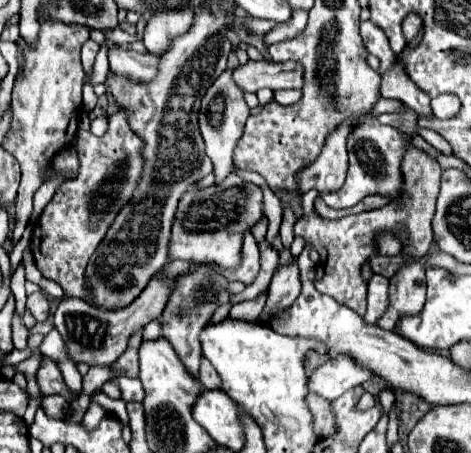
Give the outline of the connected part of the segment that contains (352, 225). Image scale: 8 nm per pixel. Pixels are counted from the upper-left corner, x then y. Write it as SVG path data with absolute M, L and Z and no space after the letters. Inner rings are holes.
M409 148L405 154L405 160L401 164L401 170L405 172L405 184L403 184L403 204L387 204L377 210L361 212L361 214L351 214L339 220L325 220L321 218L315 208L315 190L309 190L303 200L303 212L305 216L297 220L295 224L295 236L303 236L319 254L321 262L317 266L317 278L315 278L315 288L331 298L335 298L339 304L345 304L353 308L357 314L364 316L367 310L367 284L361 280L361 266L371 260L371 268L375 274L383 274L387 278L401 268L401 256L409 252L411 256L423 256L429 252L431 242L433 242L433 232L431 232L431 220L435 214L435 200L439 194L439 184L441 184L441 166L433 162L429 156L423 152L417 152L415 148ZM377 230L395 230L401 234L401 240L405 244L403 252L399 256L379 256L373 248L373 236Z

